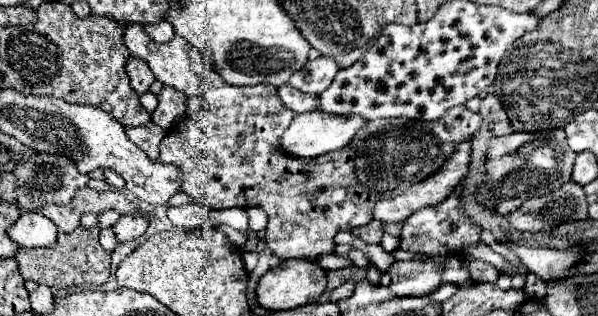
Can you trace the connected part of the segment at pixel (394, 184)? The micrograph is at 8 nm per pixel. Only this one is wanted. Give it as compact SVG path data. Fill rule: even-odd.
M132 24L126 28L126 46L134 58L142 58L154 78L162 84L170 84L176 90L186 92L188 98L204 96L206 104L192 116L186 116L178 126L174 126L166 136L164 144L160 146L160 160L166 164L176 164L184 172L182 192L190 194L196 202L204 204L206 208L250 208L258 206L268 214L268 224L264 230L266 246L278 258L306 258L318 260L324 254L334 252L334 236L338 230L352 230L358 226L366 226L372 222L374 204L382 198L392 198L406 192L412 184L428 178L434 174L444 160L454 152L454 148L462 140L470 140L474 130L482 124L482 116L476 112L466 110L464 106L450 108L442 118L434 122L424 120L406 120L406 118L392 118L392 120L376 120L368 122L360 134L370 134L374 138L364 140L358 148L346 146L344 150L334 152L332 156L320 156L314 160L298 160L292 156L282 156L276 150L276 140L290 126L294 112L284 108L278 100L278 92L274 86L232 86L218 76L218 72L204 68L204 60L192 44L188 44L182 36L174 36L170 42L158 44L152 42L140 24Z

